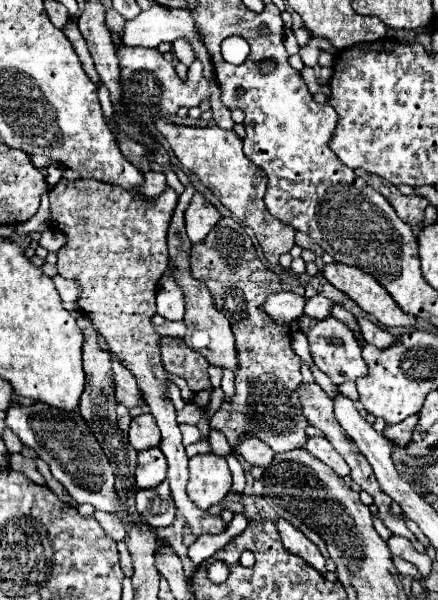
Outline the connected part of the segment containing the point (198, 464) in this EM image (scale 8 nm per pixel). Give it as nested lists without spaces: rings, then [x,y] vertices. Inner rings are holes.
[[[197,454],[189,458],[189,498],[207,510],[221,502],[231,488],[231,472],[227,460],[217,454]]]

